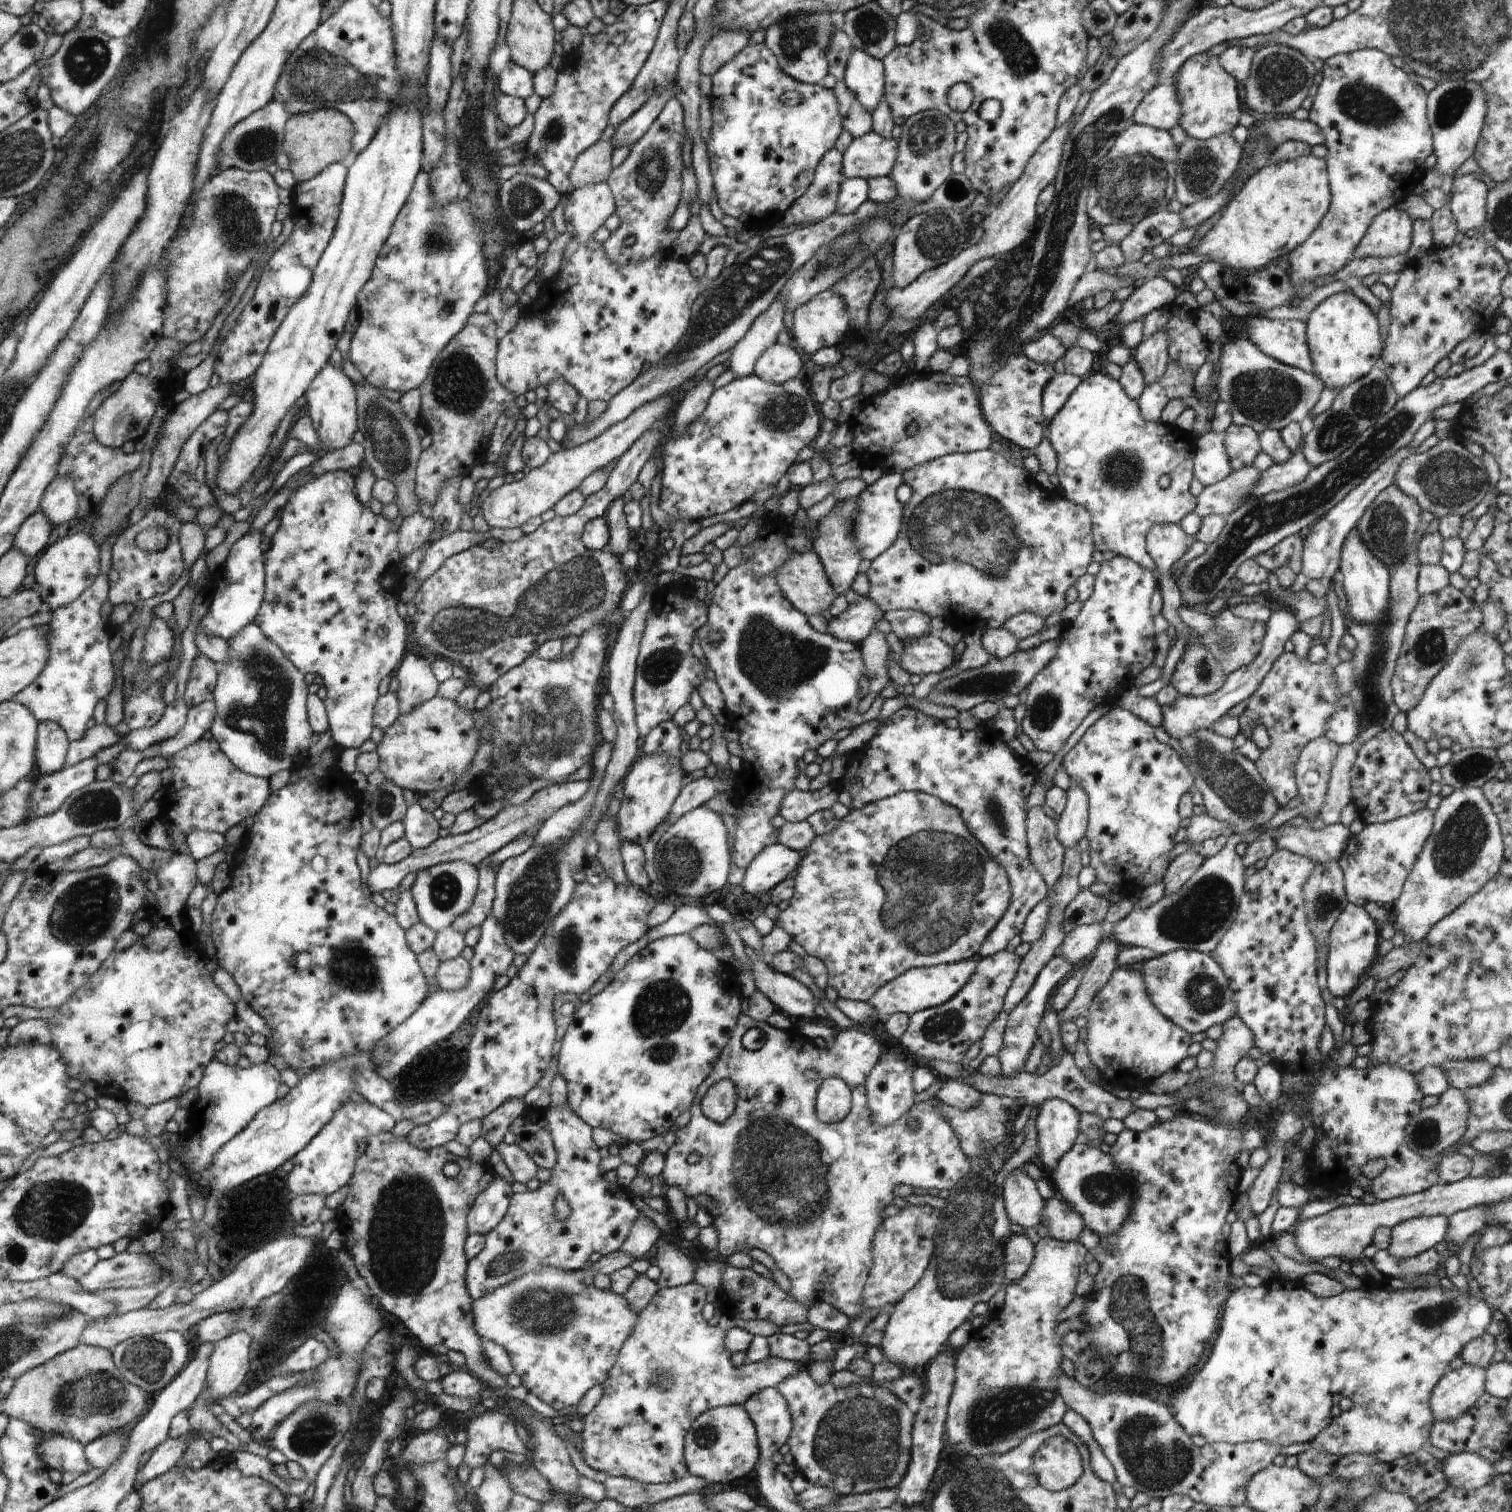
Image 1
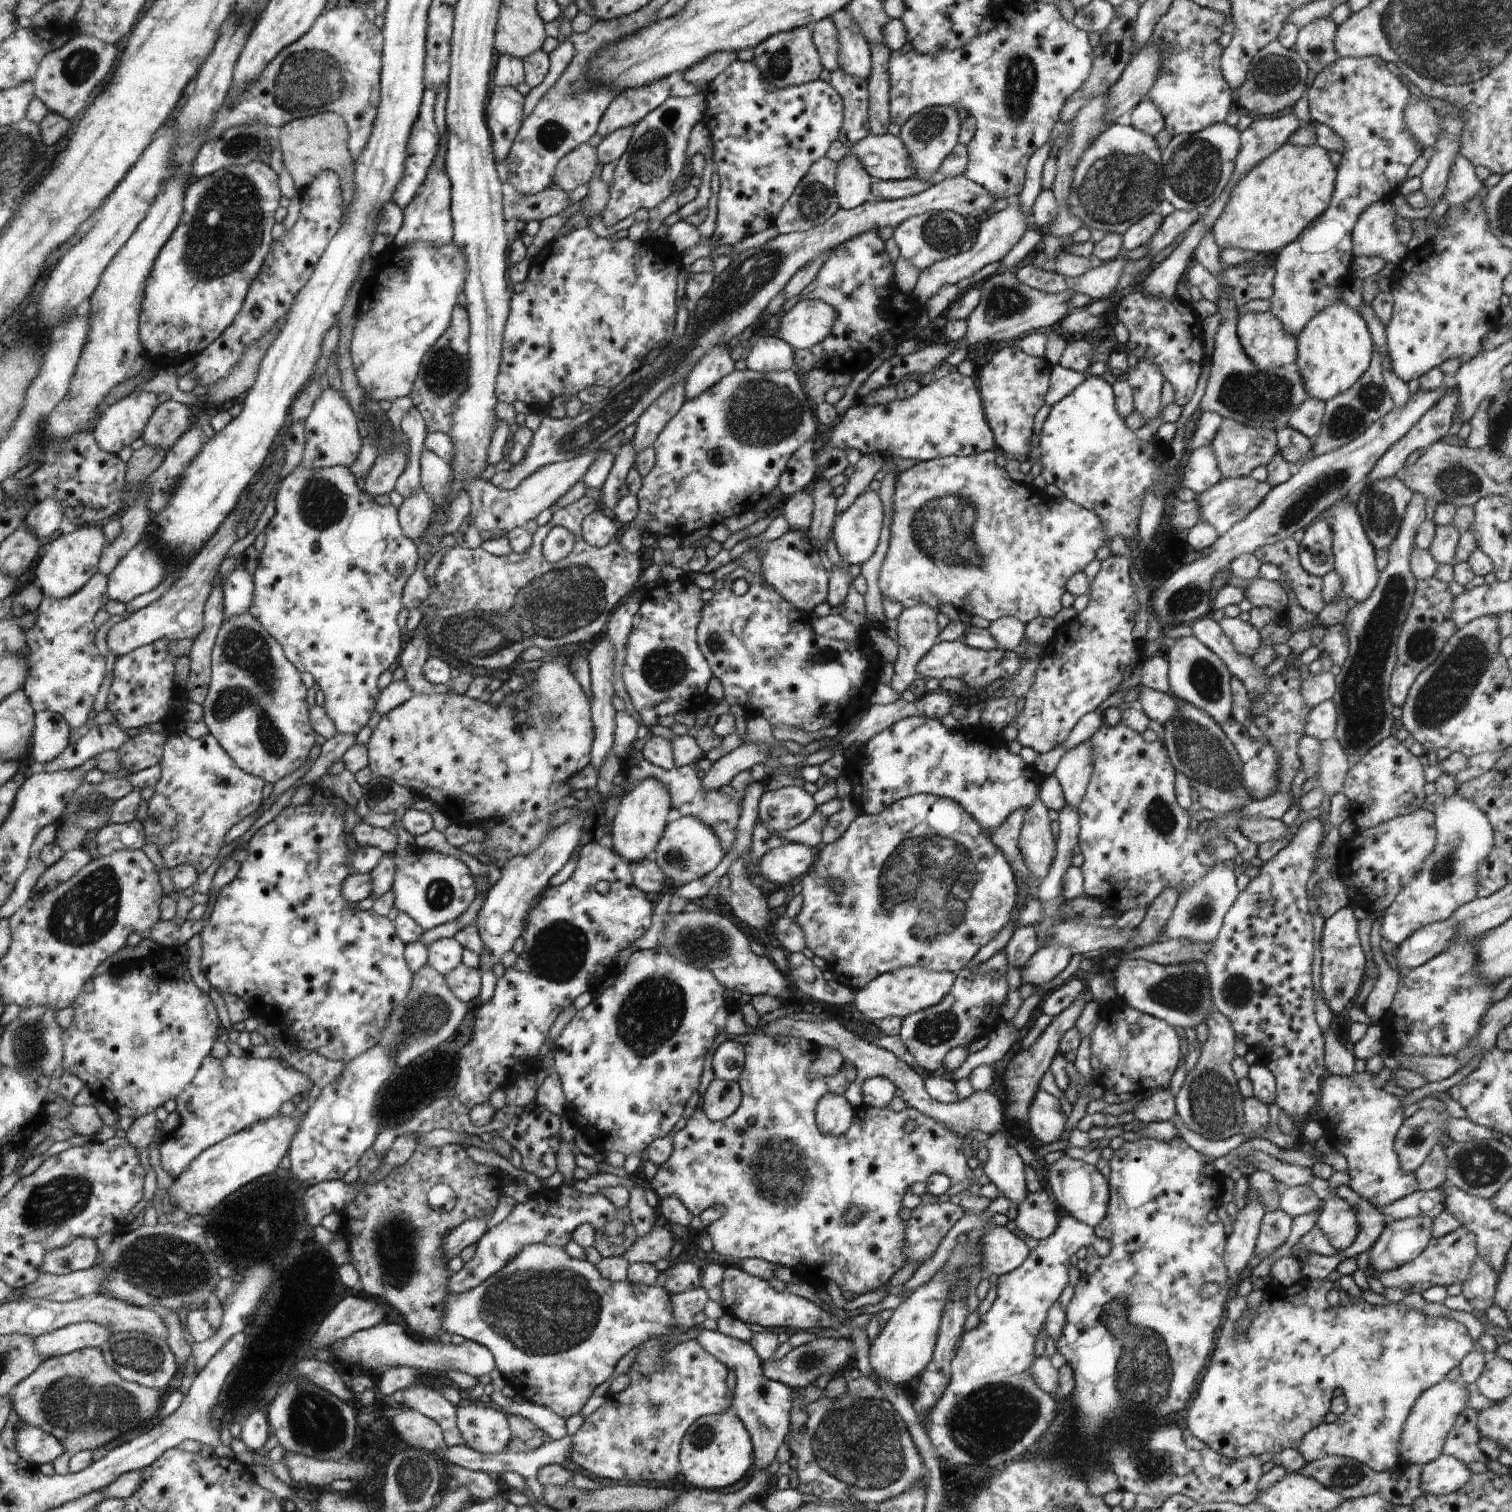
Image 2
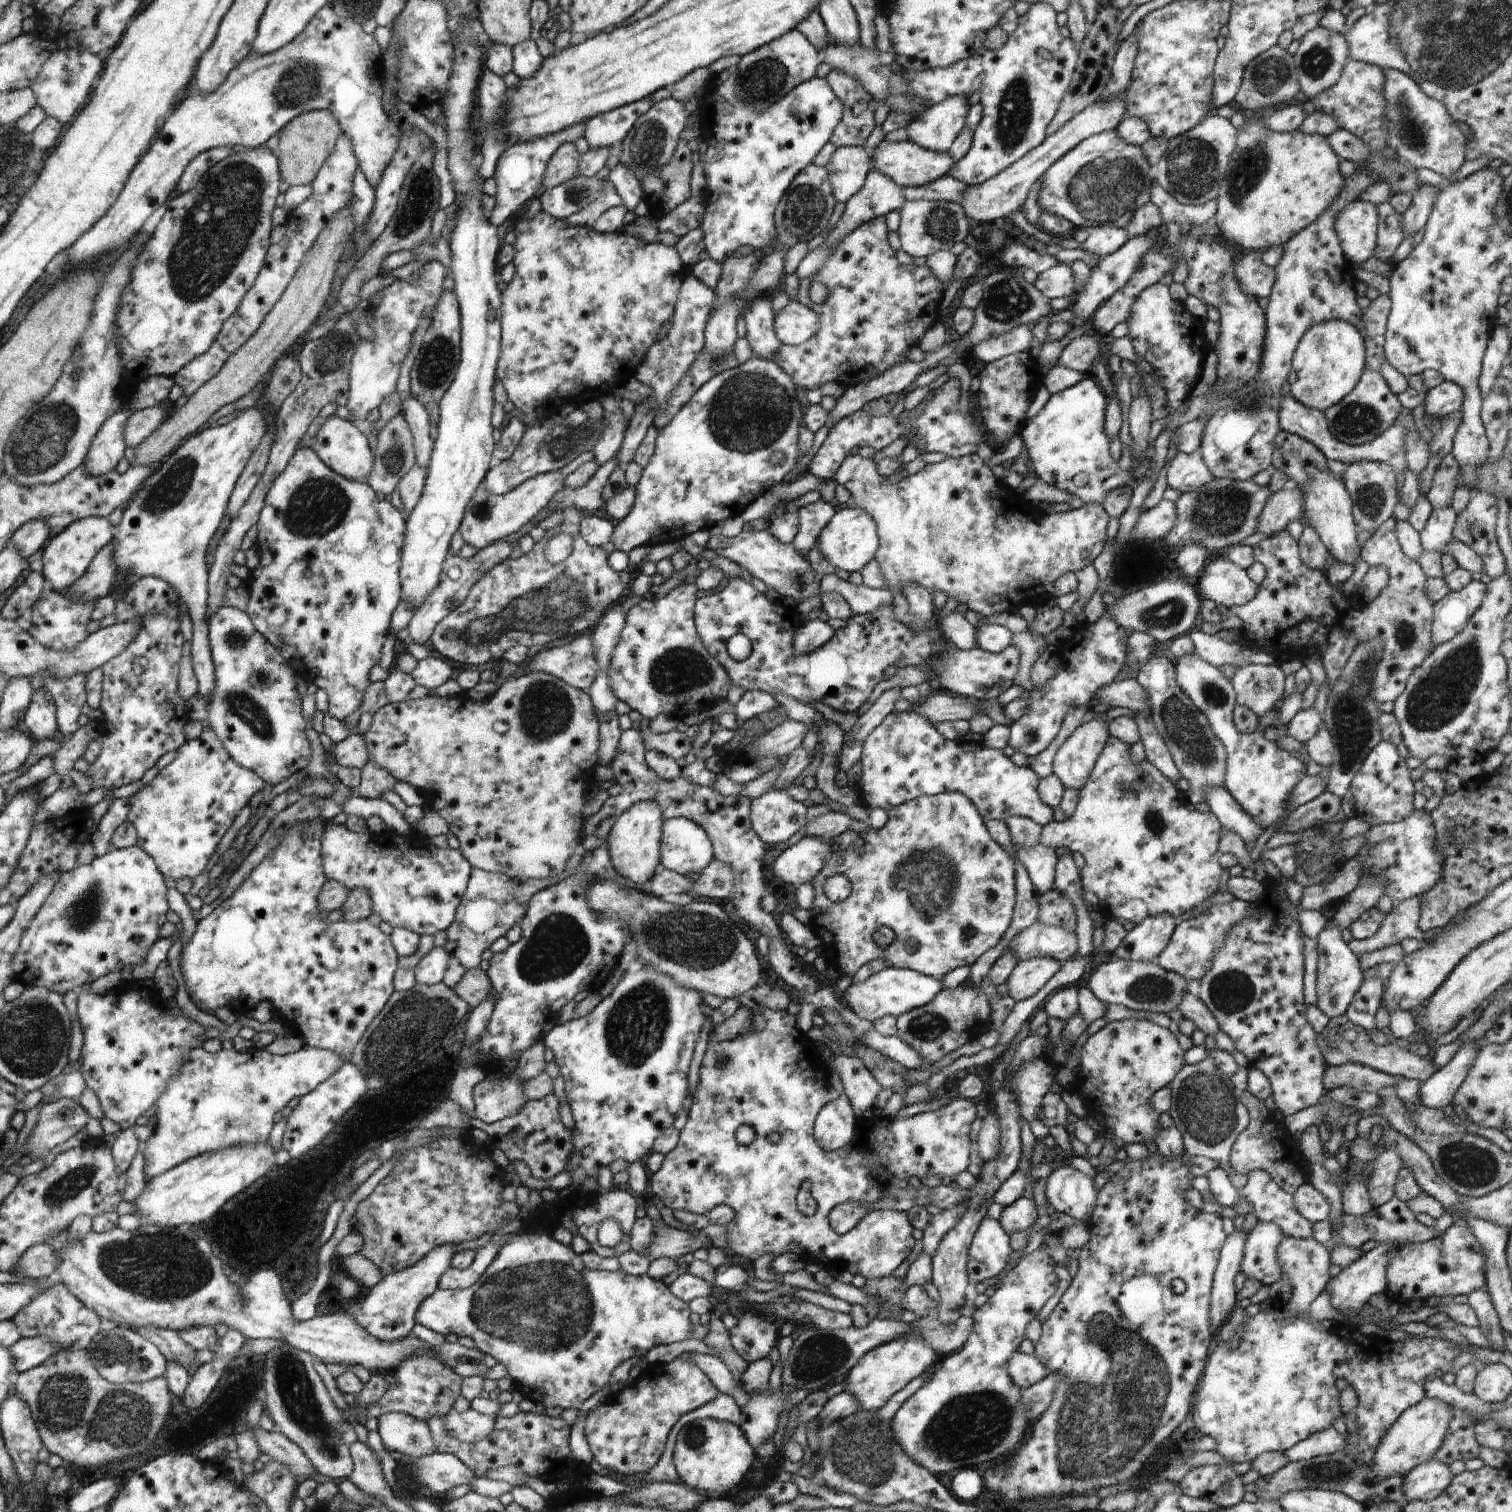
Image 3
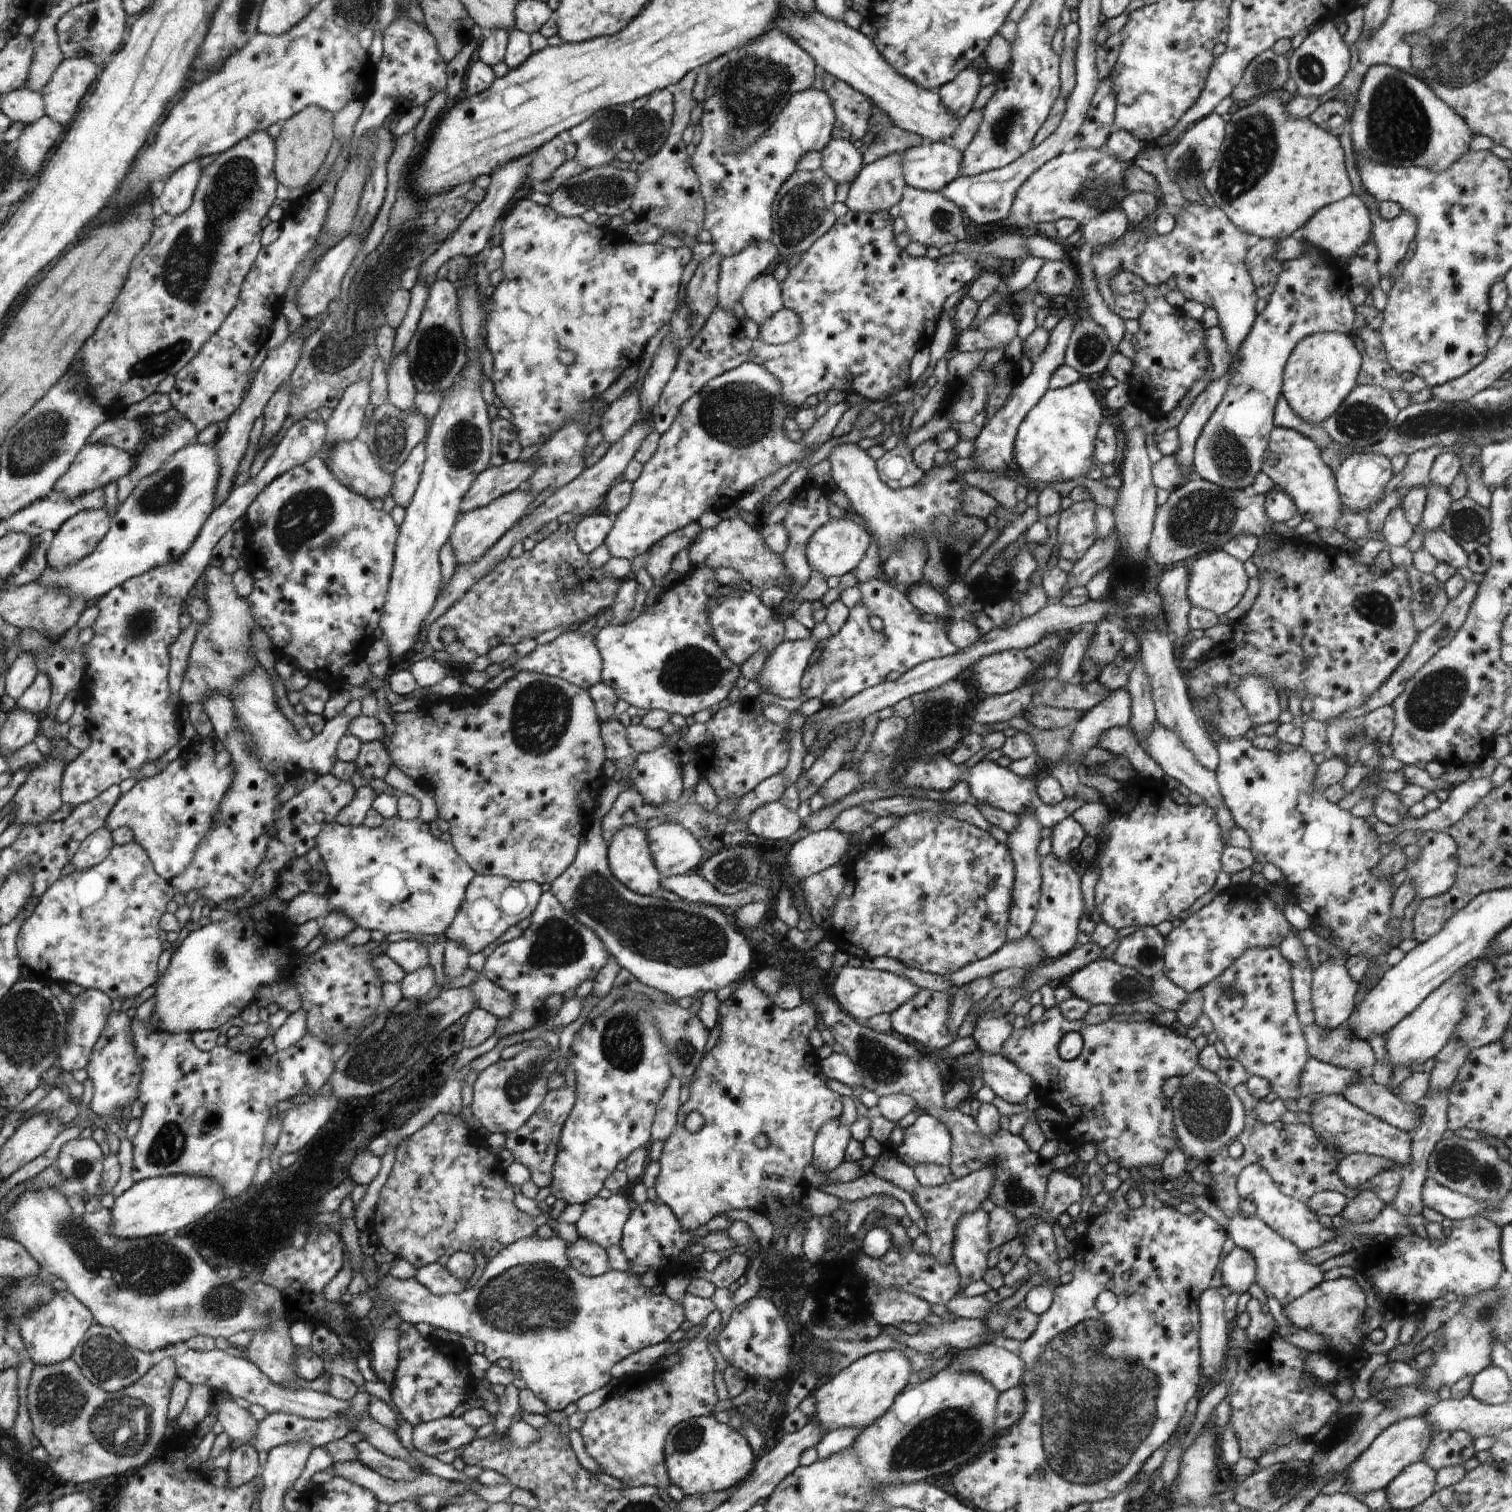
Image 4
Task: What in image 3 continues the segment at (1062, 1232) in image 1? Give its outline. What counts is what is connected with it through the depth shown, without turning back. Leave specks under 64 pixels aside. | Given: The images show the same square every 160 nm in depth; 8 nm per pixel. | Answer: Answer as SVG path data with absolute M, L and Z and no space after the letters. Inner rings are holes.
M1023 1196L1004 1207L999 1219L1002 1228L1009 1234L1022 1232L1034 1226L1038 1218L1036 1203Z

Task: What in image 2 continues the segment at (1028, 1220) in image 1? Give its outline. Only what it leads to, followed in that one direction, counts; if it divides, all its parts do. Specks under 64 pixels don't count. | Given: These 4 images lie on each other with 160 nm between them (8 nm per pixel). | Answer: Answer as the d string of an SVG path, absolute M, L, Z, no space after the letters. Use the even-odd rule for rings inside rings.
M1001 1131L983 1139L989 1154L988 1160L981 1164L986 1176L997 1186L1000 1195L1008 1198L1013 1207L1017 1206L1028 1194L1024 1178L1025 1164Z

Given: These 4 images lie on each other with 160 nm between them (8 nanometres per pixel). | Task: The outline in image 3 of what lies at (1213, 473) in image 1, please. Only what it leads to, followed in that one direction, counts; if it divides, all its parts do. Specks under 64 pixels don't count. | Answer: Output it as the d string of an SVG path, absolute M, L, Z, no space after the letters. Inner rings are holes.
M1200 451L1178 453L1170 459L1166 468L1167 486L1185 493L1199 489L1212 479L1208 467L1204 464Z

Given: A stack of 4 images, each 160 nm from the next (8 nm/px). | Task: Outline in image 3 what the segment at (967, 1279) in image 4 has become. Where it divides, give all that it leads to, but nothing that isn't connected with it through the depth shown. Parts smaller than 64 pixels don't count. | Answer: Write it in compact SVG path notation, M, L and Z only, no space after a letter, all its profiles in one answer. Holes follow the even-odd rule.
M986 1215L977 1226L968 1249L968 1286L976 1286L1007 1269L1012 1251L1009 1234L1000 1221Z

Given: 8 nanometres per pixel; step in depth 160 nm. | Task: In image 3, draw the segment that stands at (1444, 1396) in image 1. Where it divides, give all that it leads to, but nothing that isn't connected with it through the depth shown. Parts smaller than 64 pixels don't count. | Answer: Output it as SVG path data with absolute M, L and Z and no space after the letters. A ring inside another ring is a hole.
M1424 1397L1414 1406L1407 1408L1396 1422L1386 1431L1379 1442L1373 1465L1370 1466L1376 1477L1387 1479L1393 1476L1404 1476L1415 1466L1428 1462L1440 1448L1444 1435L1453 1417L1452 1408L1445 1402Z

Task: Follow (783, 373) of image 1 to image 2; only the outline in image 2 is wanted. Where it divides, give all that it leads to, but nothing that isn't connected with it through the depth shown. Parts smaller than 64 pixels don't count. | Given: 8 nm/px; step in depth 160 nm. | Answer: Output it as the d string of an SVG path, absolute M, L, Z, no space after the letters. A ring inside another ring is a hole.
M755 331L750 337L750 350L746 356L747 368L761 373L785 371L786 369L794 369L794 349L781 338L776 335L758 335Z

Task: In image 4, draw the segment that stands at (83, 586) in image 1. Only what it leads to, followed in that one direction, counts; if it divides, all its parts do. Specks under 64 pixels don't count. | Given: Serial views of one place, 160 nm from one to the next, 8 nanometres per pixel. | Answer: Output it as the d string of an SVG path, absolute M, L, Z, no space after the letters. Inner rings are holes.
M105 507L78 511L55 532L47 550L47 564L57 569L82 561L94 552L111 528L111 515Z

